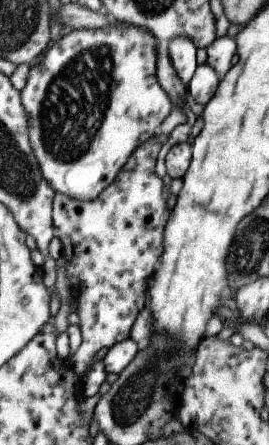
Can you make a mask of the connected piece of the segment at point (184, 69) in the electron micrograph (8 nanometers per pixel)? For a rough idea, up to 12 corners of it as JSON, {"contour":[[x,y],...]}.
{"contour":[[188,37],[168,40],[164,51],[187,85],[197,47]]}

